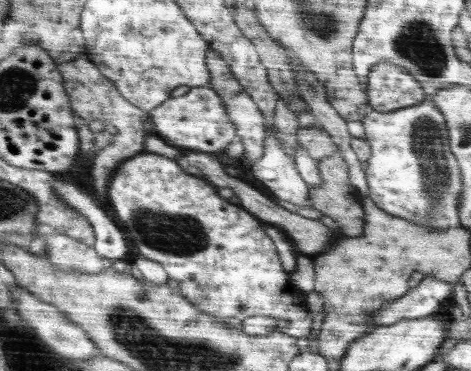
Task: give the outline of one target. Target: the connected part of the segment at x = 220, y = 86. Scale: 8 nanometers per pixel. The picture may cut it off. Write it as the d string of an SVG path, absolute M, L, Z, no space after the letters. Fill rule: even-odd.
M210 49L207 54L207 63L209 64L210 74L213 76L213 80L208 87L219 94L222 99L222 103L226 107L226 113L228 113L228 119L234 122L237 138L244 145L244 160L246 160L246 164L253 166L265 152L264 142L266 140L267 125L265 112L253 100L253 97L244 90L244 86L238 82L237 78L233 76L230 64L225 61L220 53Z

